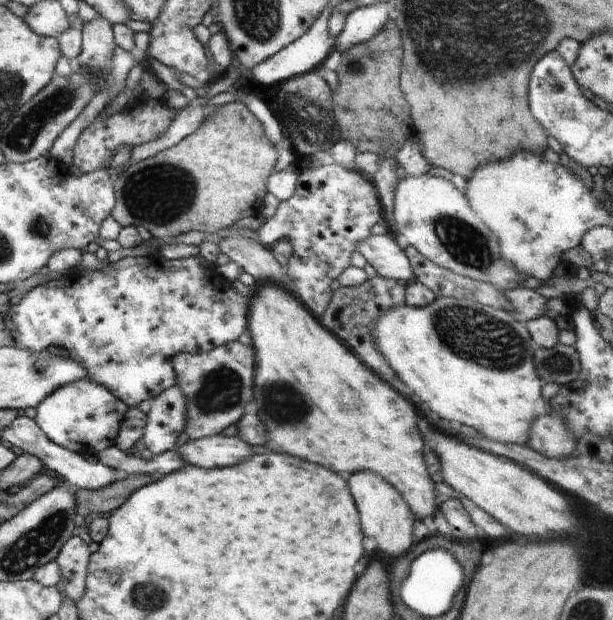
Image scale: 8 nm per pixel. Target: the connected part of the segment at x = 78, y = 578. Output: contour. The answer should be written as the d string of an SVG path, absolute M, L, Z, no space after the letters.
M74 534L60 549L56 561L61 570L61 580L64 582L65 592L75 603L85 596L88 581L86 580L86 566L90 558L90 550Z

